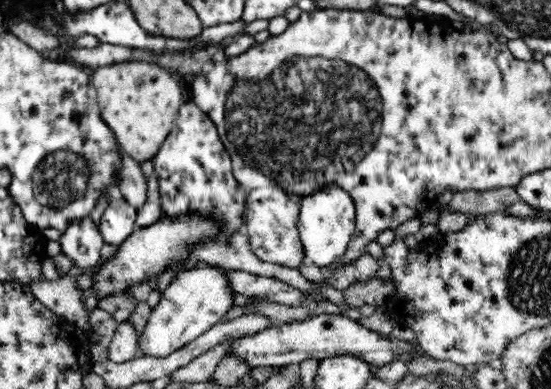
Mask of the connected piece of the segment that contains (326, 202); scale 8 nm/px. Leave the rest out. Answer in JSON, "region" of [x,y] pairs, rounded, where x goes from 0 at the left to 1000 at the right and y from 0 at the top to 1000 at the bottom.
{"region":[[[593,473],[548,504],[539,586],[552,638],[550,679],[577,684],[579,694],[606,684],[646,602],[646,535],[637,499],[612,473]]]}

